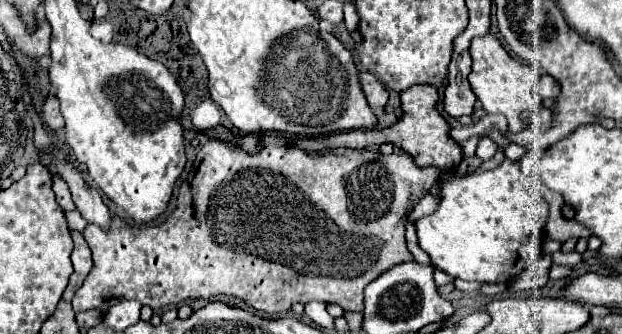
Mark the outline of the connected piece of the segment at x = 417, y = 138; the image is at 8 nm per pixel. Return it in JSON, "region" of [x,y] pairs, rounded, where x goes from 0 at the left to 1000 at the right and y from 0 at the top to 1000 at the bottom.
{"region":[[[691,251],[662,257],[650,275],[643,275],[643,299],[646,299],[650,347],[643,365],[637,365],[627,383],[563,389],[563,395],[547,395],[547,401],[531,401],[531,407],[476,419],[476,437],[489,443],[495,455],[514,455],[514,449],[531,449],[531,443],[592,443],[592,437],[611,437],[617,425],[627,425],[627,431],[646,443],[650,455],[656,455],[672,497],[704,497],[707,509],[720,509],[720,503],[736,497],[743,485],[740,437],[720,407],[720,365],[698,323],[701,299],[704,299],[701,257],[691,257]]]}

